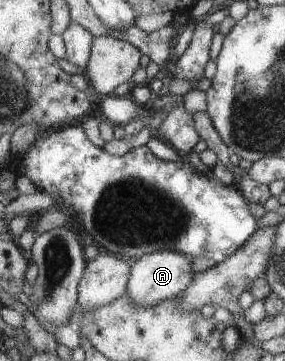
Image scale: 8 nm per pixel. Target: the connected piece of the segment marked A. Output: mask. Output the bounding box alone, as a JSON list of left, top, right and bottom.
[127,250,196,308]

